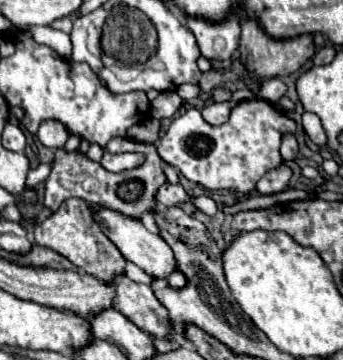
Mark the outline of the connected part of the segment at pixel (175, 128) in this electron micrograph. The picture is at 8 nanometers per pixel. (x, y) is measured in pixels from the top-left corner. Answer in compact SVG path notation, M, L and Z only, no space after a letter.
M254 98L240 102L222 126L208 124L200 110L190 108L184 116L172 120L166 136L160 138L156 148L164 162L172 164L188 180L200 186L208 190L236 190L248 194L268 170L284 162L280 156L280 142L284 132L294 130L294 120L286 118L266 100Z

